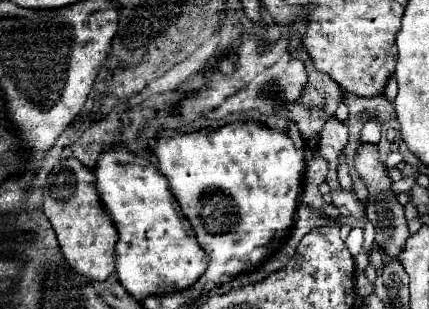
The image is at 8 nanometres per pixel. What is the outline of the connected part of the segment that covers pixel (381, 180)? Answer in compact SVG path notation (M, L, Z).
M364 143L356 155L354 155L354 167L360 175L360 179L364 181L366 189L368 189L368 203L366 203L366 219L376 227L376 233L392 233L390 237L380 239L380 247L384 249L386 257L392 257L392 261L384 263L384 279L386 281L408 281L408 275L402 267L402 261L398 261L398 255L404 247L404 241L410 237L408 231L408 221L404 215L404 207L398 203L396 193L392 191L392 177L388 173L388 167L384 163L380 163L380 153L378 153L378 145L374 143Z

